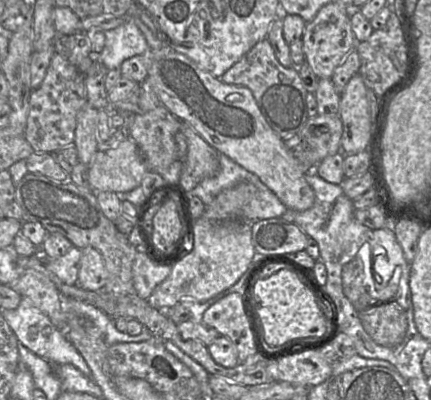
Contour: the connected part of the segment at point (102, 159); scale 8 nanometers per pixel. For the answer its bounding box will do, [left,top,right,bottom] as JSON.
[87,138,149,194]

